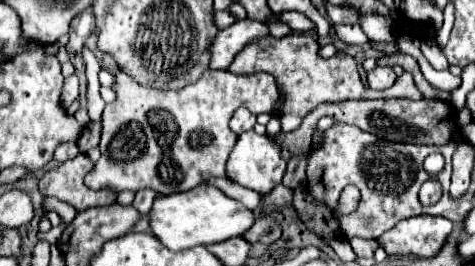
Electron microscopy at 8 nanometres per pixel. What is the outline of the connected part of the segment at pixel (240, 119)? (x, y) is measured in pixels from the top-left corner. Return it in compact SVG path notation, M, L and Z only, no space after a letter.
M239 107L239 109L235 111L235 115L231 117L231 121L229 121L231 131L237 133L237 135L239 135L241 131L253 129L253 125L255 125L255 115L253 115L249 109L245 109L245 107Z

